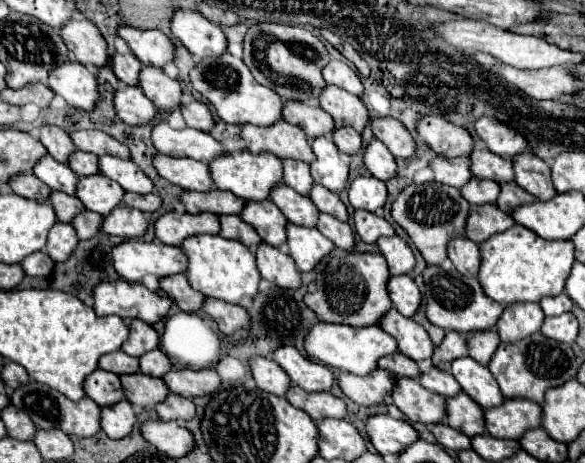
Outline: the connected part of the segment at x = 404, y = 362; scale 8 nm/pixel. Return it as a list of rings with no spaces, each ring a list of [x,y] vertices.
[[[399,352],[393,354],[391,358],[381,358],[379,368],[389,370],[391,374],[395,374],[395,376],[399,376],[399,378],[401,378],[401,376],[407,376],[407,378],[419,378],[419,376],[421,376],[421,370],[419,370],[417,362],[405,358],[405,356],[399,354]]]

